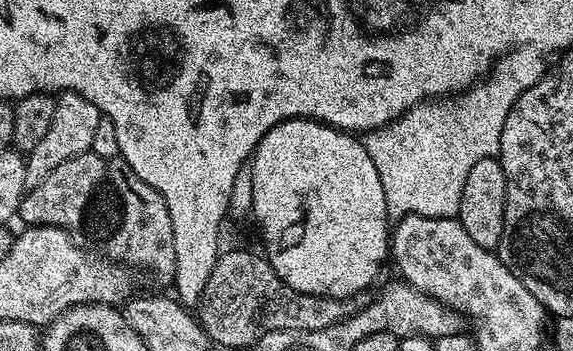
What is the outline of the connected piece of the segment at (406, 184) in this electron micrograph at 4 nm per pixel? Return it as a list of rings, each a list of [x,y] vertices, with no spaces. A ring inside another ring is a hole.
[[[516,48],[510,54],[502,55],[494,63],[489,76],[471,86],[466,92],[460,92],[454,97],[444,97],[442,101],[421,102],[412,110],[405,111],[394,122],[380,126],[378,130],[370,131],[366,135],[365,145],[377,168],[377,176],[381,176],[380,190],[385,192],[387,208],[392,219],[398,220],[407,214],[430,218],[454,218],[458,215],[461,192],[465,188],[465,176],[469,176],[477,160],[498,155],[501,128],[505,128],[505,116],[509,116],[515,101],[541,77],[541,70],[533,63],[523,62],[523,54],[522,49]]]

